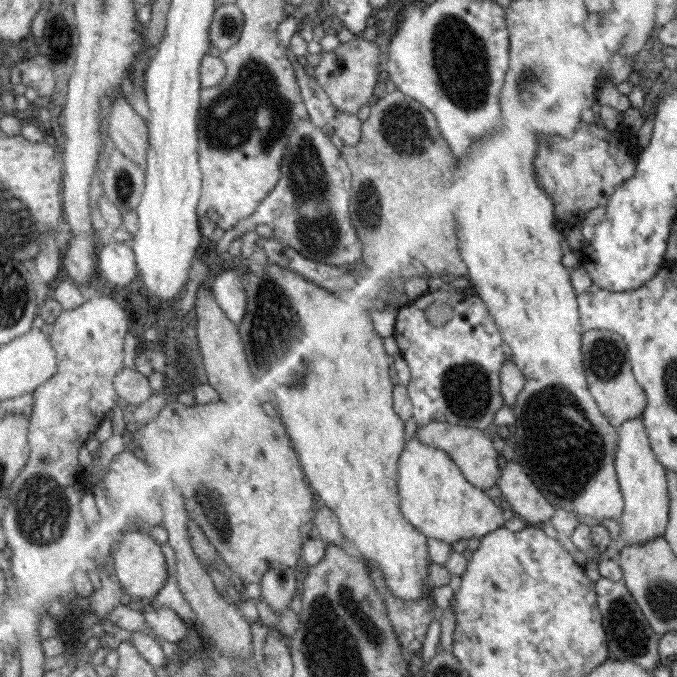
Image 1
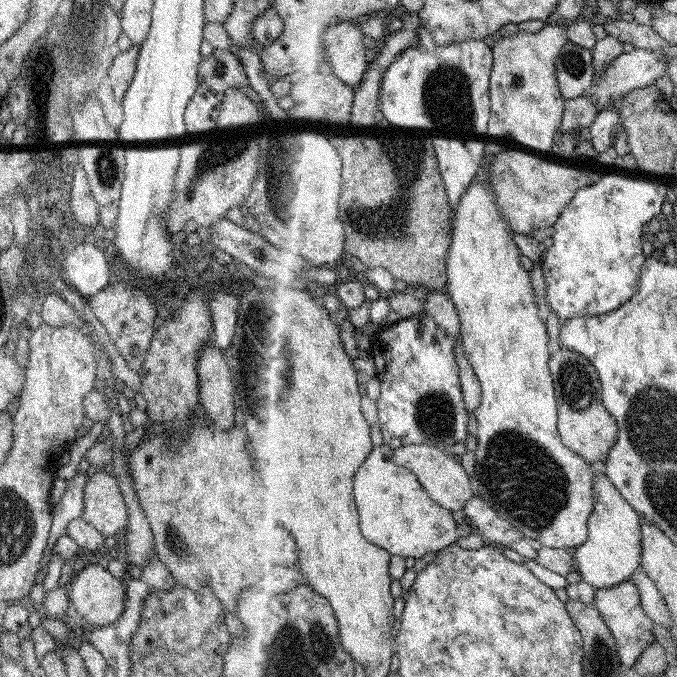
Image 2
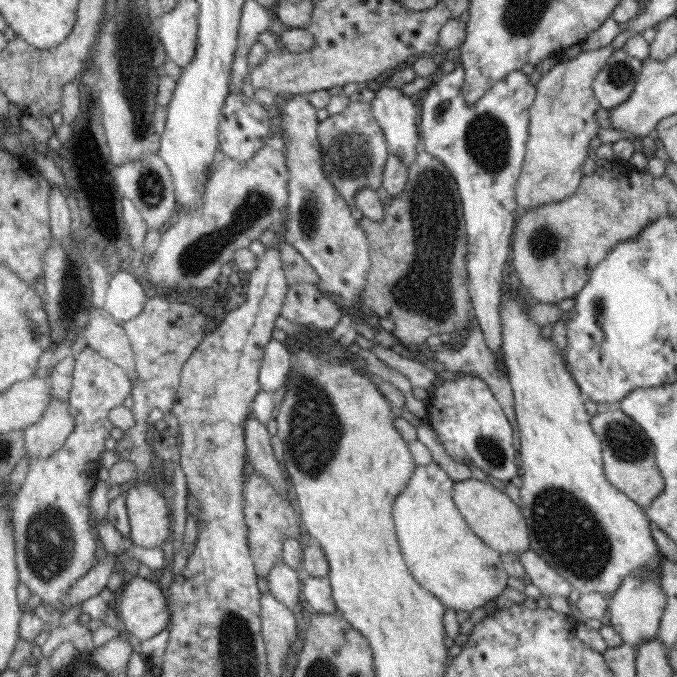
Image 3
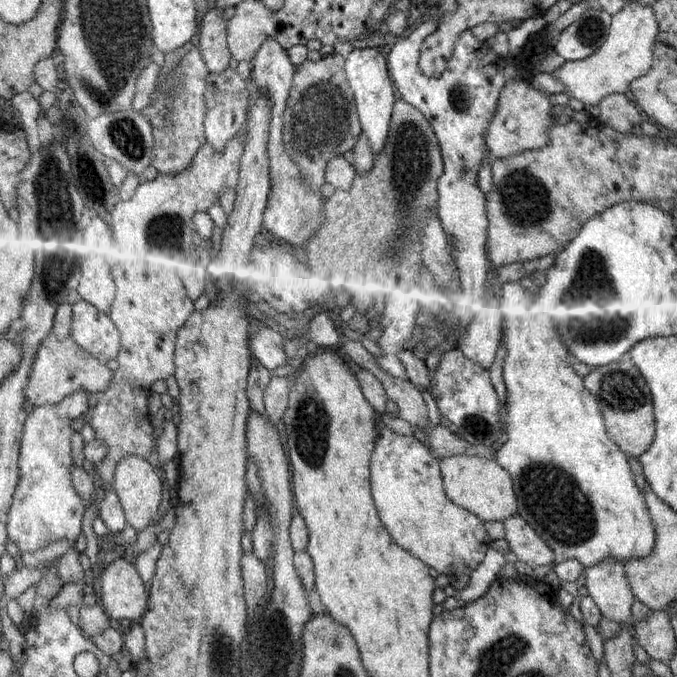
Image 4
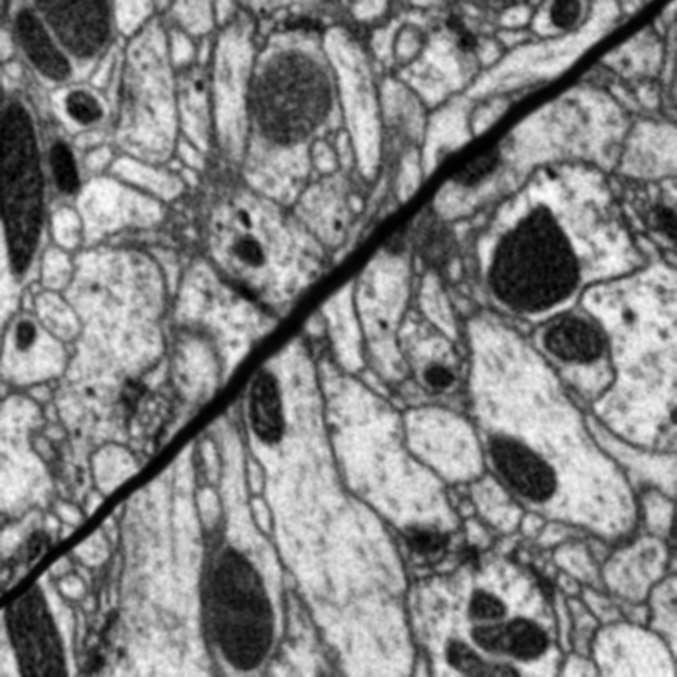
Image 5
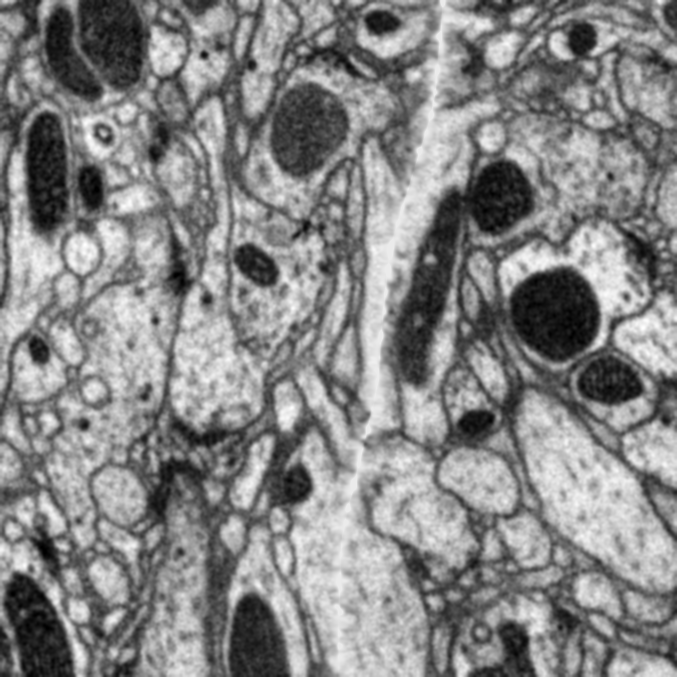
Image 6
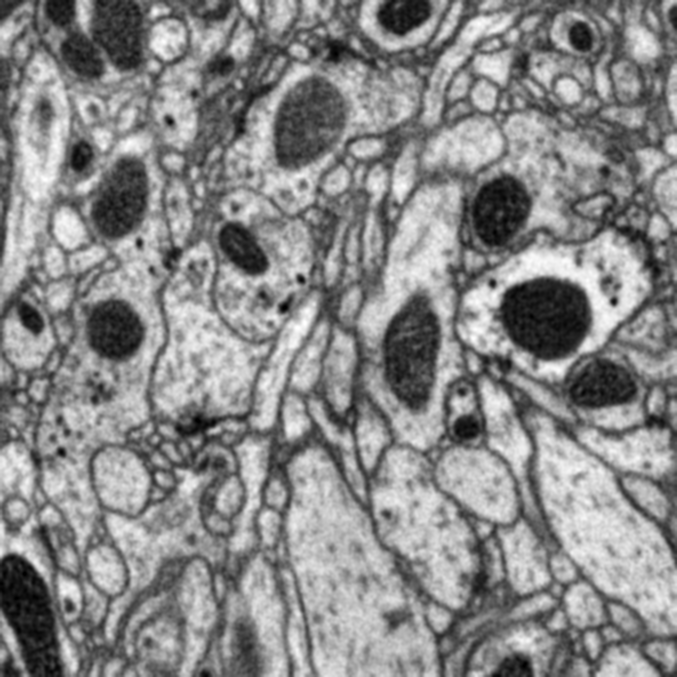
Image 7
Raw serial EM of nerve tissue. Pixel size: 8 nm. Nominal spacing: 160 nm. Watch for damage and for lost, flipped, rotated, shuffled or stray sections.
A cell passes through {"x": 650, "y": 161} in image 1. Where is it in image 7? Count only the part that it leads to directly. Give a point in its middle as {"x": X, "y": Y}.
{"x": 554, "y": 302}

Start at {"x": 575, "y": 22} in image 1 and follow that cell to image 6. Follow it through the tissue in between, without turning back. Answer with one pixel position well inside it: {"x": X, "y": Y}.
{"x": 492, "y": 136}

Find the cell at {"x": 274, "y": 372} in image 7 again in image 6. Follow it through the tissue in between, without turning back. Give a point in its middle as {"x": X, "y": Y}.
{"x": 244, "y": 488}

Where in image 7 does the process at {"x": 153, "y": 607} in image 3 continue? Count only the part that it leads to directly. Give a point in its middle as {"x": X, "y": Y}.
{"x": 106, "y": 568}

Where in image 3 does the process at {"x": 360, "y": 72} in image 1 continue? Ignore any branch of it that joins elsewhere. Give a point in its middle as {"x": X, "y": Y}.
{"x": 355, "y": 150}

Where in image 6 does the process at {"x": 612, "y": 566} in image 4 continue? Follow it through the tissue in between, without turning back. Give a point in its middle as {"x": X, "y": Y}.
{"x": 593, "y": 591}

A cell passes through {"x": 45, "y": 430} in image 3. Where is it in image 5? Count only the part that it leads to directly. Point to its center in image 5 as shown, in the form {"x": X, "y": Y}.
{"x": 30, "y": 355}

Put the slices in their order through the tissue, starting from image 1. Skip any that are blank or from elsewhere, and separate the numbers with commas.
1, 2, 3, 4, 5, 6, 7

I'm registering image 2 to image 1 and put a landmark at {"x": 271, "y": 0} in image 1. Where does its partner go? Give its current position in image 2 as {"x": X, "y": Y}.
{"x": 256, "y": 46}

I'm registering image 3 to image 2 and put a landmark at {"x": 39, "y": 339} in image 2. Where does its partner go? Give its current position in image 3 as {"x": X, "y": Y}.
{"x": 84, "y": 363}

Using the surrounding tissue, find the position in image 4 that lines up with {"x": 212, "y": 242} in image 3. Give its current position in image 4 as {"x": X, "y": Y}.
{"x": 190, "y": 216}

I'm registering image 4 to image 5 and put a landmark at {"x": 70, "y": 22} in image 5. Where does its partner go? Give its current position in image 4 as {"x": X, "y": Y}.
{"x": 105, "y": 45}

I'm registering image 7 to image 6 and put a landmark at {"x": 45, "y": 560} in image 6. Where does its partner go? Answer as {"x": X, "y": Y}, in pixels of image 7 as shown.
{"x": 48, "y": 555}

